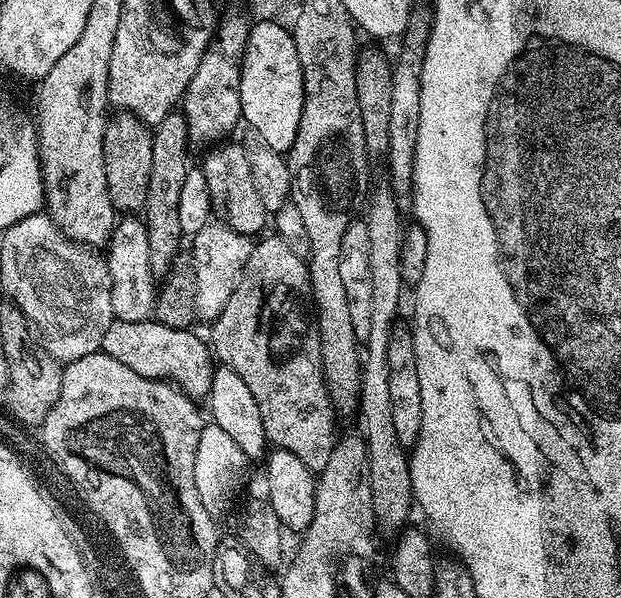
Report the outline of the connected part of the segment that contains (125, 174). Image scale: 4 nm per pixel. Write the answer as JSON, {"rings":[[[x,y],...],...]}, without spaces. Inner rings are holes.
{"rings":[[[118,113],[107,122],[104,133],[104,173],[108,177],[108,193],[118,213],[138,213],[146,206],[148,177],[152,173],[151,128],[129,113]]]}

